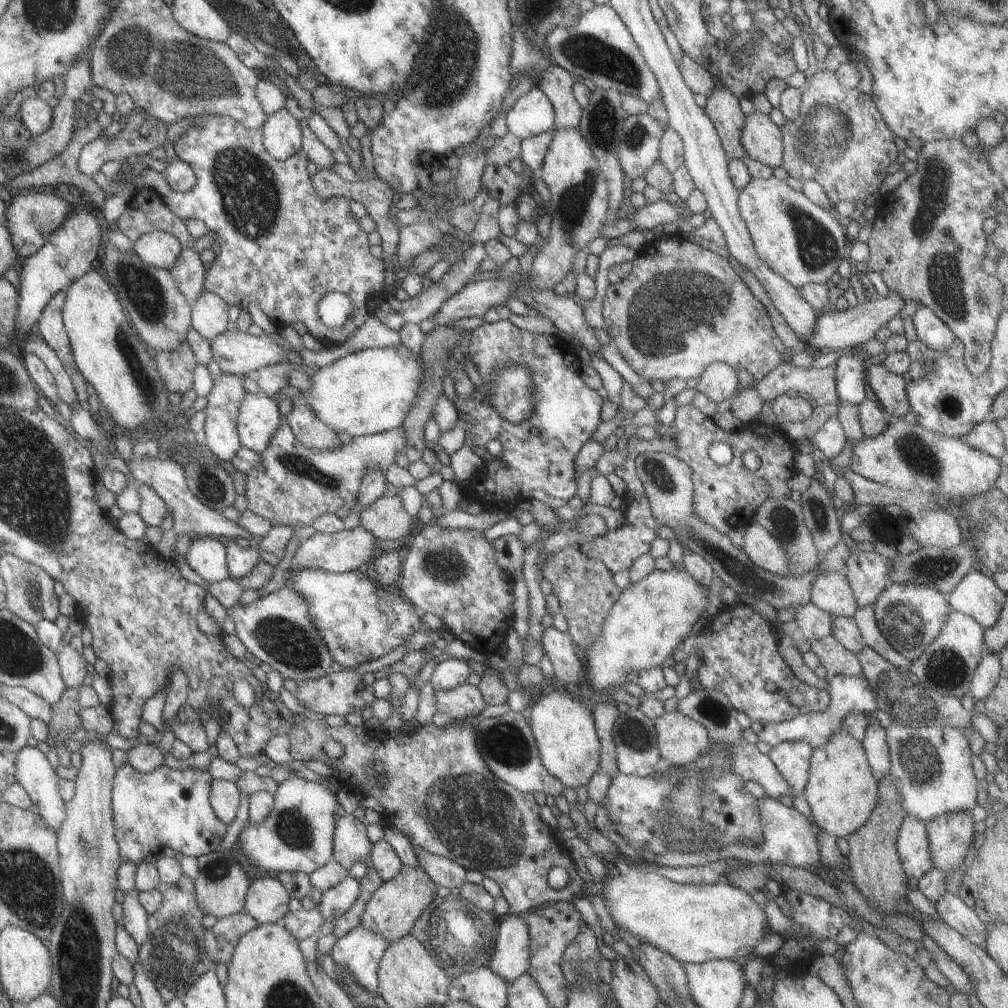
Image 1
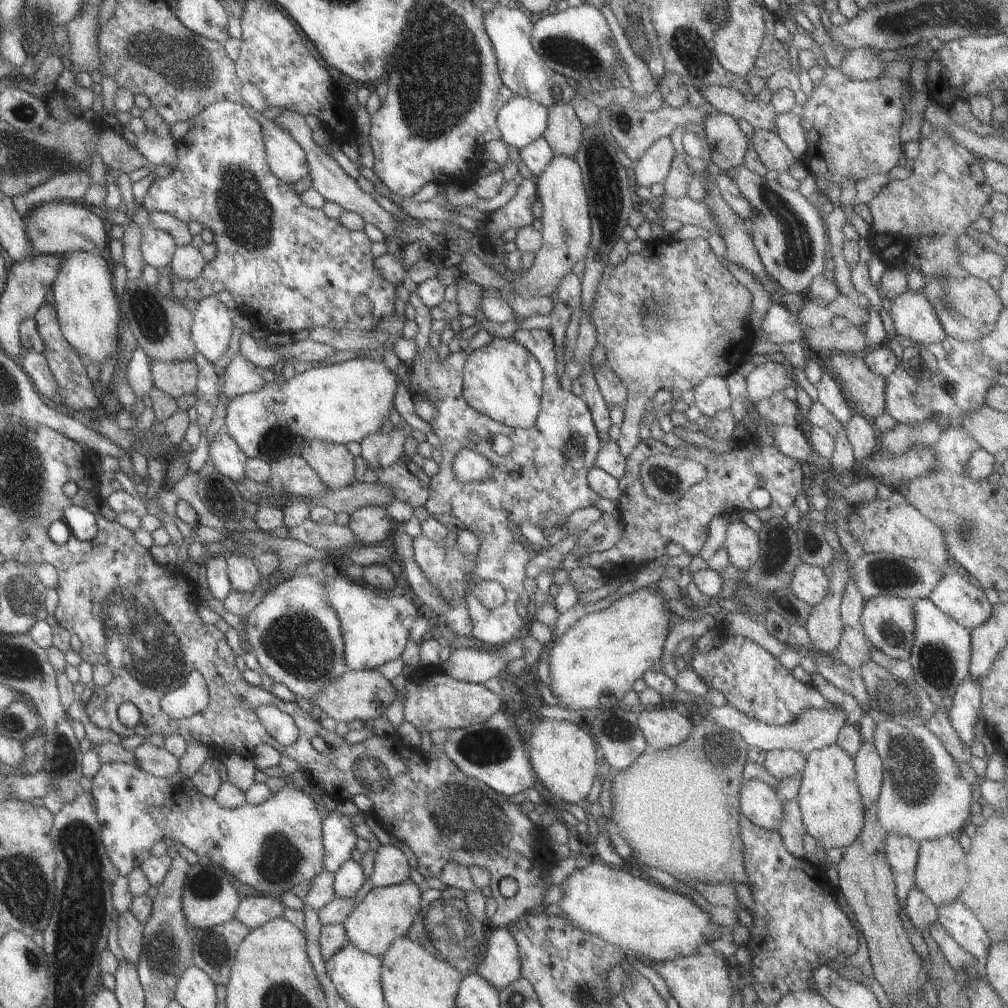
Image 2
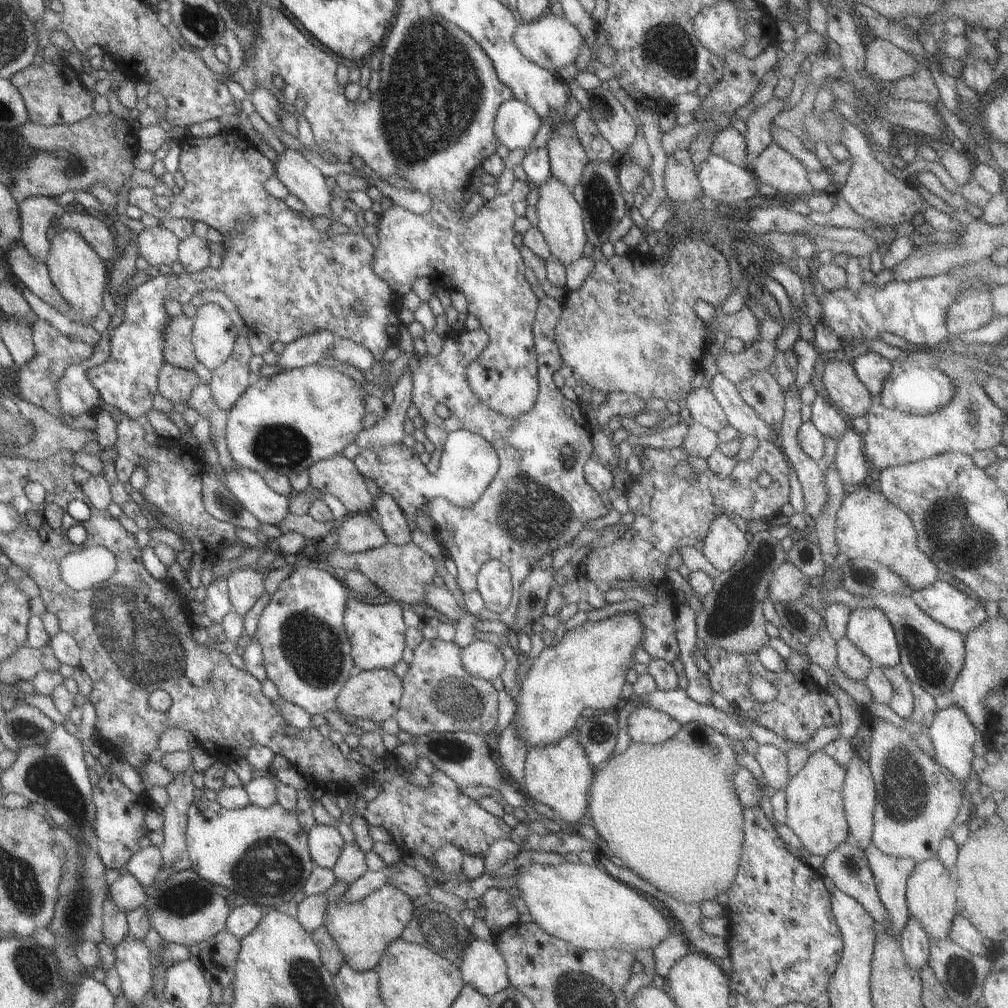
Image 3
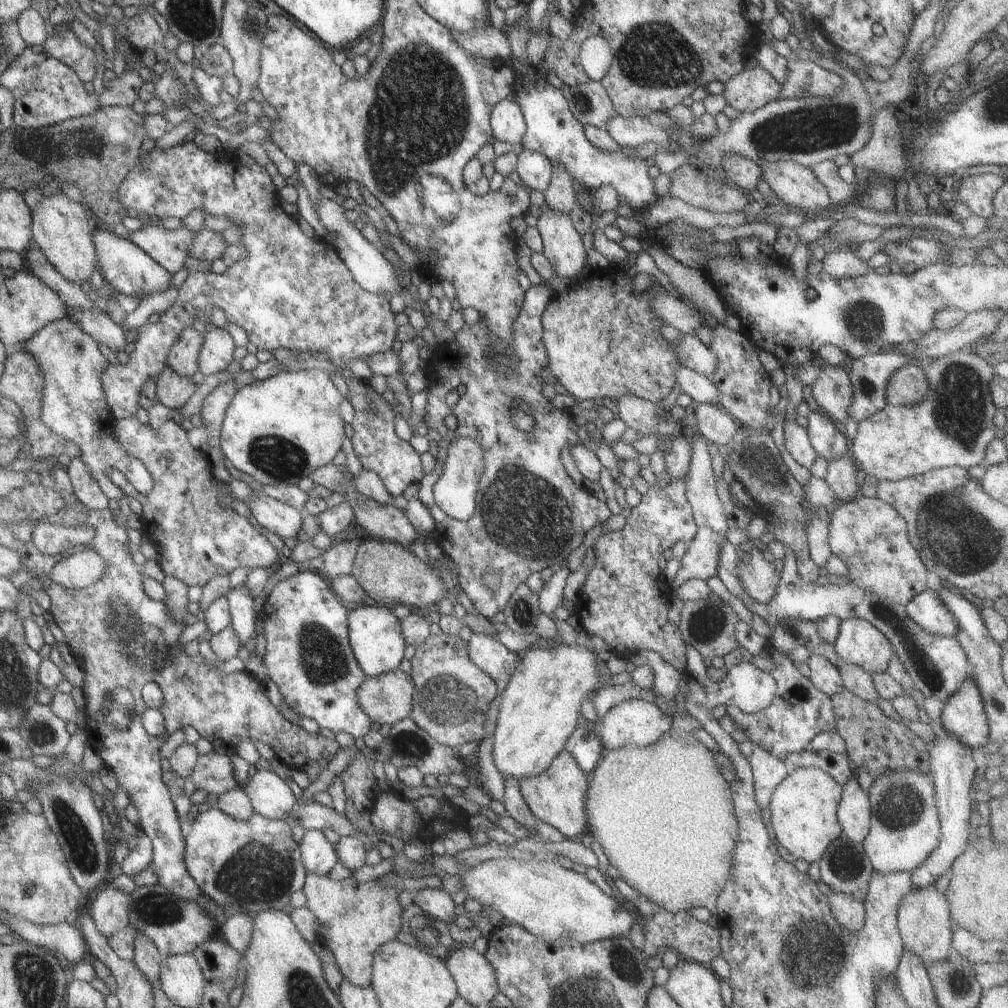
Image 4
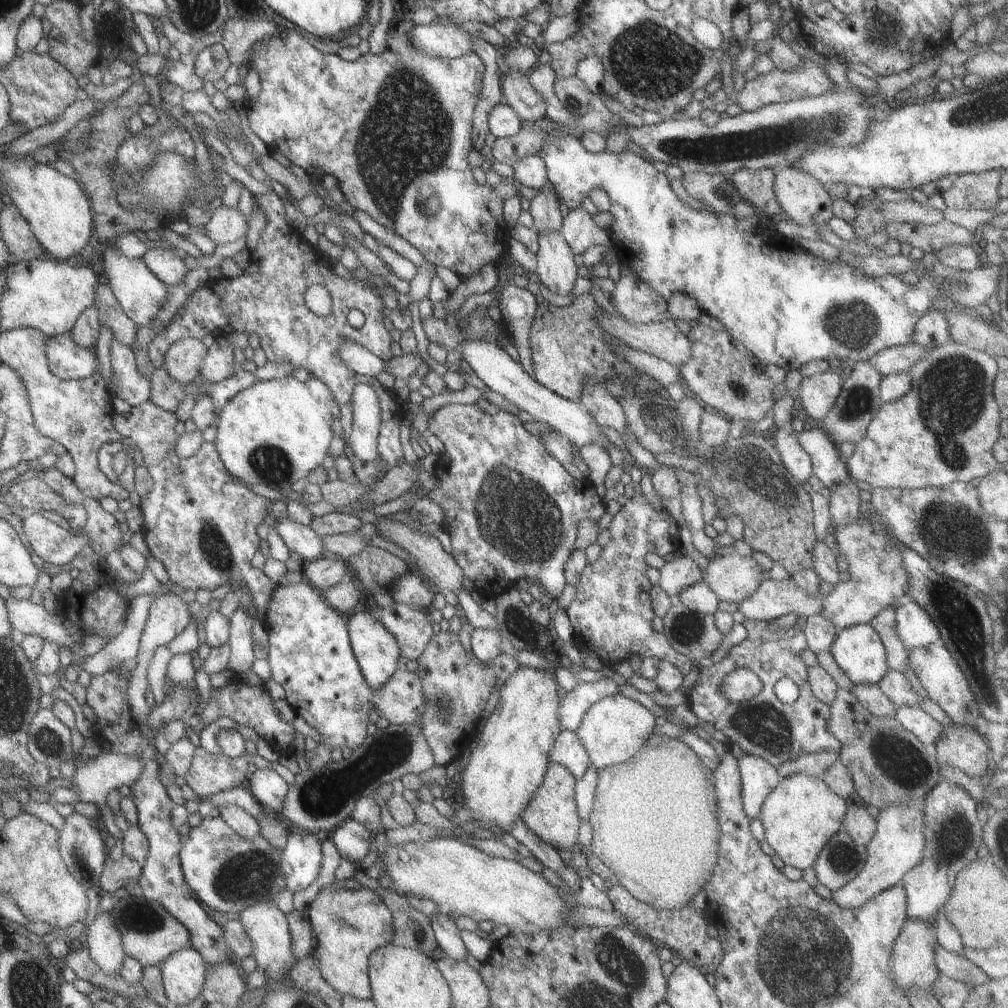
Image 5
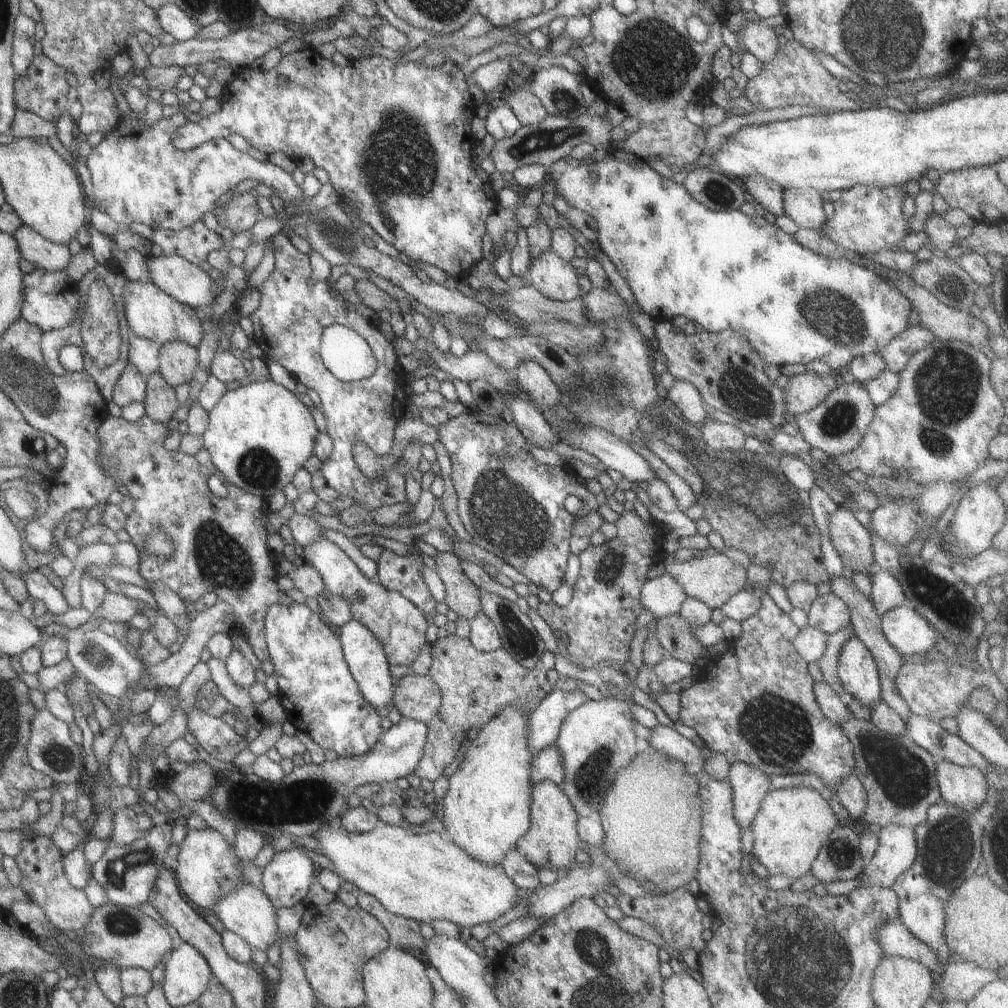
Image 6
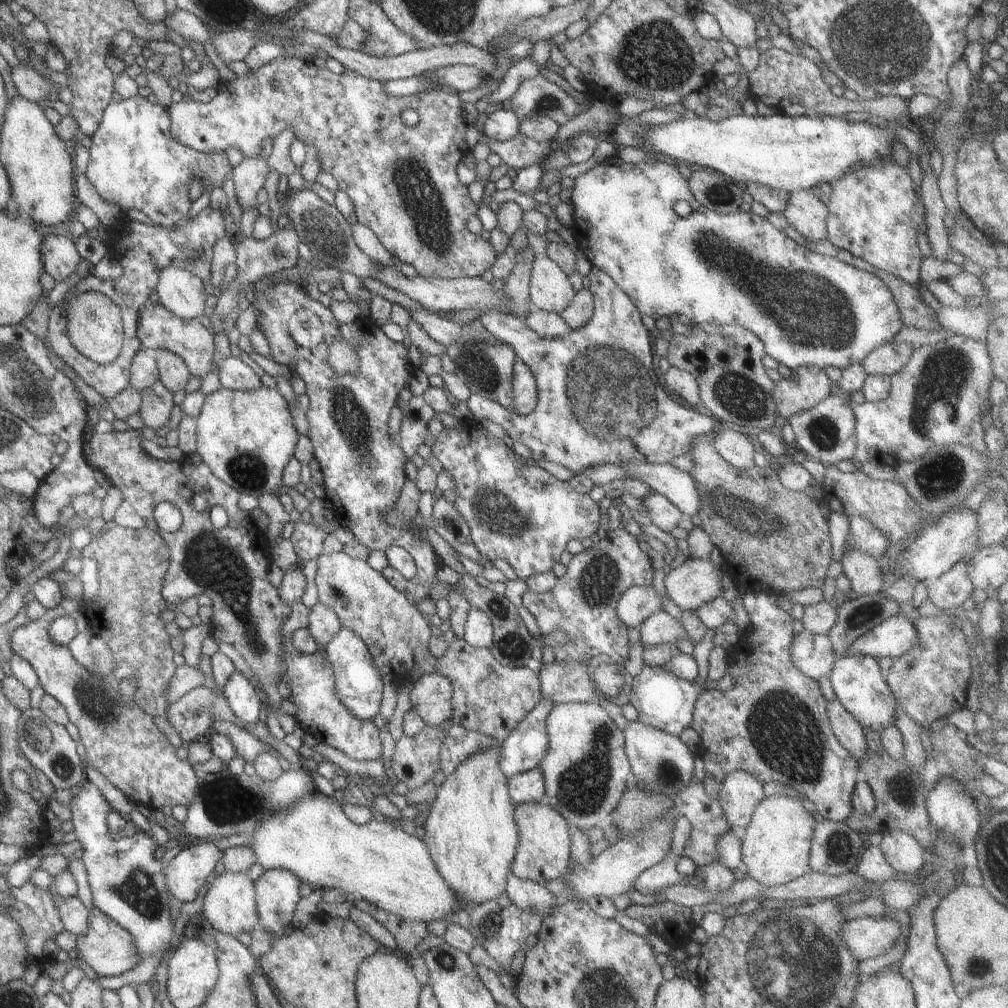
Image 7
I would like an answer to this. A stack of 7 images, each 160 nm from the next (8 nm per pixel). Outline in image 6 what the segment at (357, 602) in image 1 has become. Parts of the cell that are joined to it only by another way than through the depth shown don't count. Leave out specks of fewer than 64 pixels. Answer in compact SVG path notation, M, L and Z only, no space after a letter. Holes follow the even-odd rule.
M355 619L345 621L337 628L337 636L341 645L344 661L351 673L352 679L359 687L359 692L367 704L373 708L388 705L392 695L393 678L389 676L389 663L383 652L381 643L375 635Z

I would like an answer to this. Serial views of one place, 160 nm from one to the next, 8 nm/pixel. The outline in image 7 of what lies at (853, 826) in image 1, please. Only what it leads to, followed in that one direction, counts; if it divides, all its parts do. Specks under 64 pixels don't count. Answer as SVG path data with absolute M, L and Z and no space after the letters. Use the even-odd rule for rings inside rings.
M787 796L763 798L753 808L749 823L740 840L740 865L747 877L769 887L783 885L810 871L811 830L816 822L805 801Z

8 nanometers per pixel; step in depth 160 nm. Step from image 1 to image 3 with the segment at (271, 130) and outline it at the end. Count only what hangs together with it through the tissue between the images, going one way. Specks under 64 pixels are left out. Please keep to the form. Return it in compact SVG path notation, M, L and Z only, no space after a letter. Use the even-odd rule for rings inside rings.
M287 147L277 154L274 163L275 178L294 194L307 212L313 216L323 216L329 209L332 200L329 192L329 180L299 153Z

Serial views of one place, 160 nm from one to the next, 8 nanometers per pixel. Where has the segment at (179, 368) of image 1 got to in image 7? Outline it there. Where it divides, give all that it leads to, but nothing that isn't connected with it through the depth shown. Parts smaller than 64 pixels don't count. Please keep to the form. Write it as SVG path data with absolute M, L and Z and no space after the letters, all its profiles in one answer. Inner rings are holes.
M156 381L153 385L143 389L137 415L143 426L157 428L165 426L169 413L173 410L172 393L165 389L161 382Z

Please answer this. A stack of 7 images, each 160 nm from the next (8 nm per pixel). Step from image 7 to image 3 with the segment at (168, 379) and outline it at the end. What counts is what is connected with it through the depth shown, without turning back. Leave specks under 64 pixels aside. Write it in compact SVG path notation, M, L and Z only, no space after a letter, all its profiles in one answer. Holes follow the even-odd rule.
M187 315L170 317L162 330L162 359L171 366L191 370L196 358L190 339L192 318Z

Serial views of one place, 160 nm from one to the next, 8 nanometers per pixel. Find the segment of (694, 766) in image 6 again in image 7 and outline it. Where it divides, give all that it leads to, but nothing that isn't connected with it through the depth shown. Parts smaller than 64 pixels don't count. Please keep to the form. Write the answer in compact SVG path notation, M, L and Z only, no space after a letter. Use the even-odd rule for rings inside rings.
M628 722L622 730L623 752L629 764L632 785L639 792L663 794L673 798L693 780L693 753L689 752L678 736L671 736L661 730L637 722Z

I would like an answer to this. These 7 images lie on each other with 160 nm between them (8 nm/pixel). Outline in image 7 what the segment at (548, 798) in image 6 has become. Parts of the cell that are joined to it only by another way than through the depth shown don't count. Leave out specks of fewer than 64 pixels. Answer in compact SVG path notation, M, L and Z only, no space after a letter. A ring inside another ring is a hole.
M542 800L538 803L521 802L519 806L514 806L513 822L517 830L517 845L510 865L510 874L521 880L541 884L560 877L570 865L571 842L565 820Z

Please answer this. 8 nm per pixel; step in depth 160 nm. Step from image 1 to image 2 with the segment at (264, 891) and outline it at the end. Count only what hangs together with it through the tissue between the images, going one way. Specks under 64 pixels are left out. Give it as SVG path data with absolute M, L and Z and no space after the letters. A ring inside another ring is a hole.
M271 895L245 896L240 899L233 918L251 930L265 921L281 917L285 909L280 899Z

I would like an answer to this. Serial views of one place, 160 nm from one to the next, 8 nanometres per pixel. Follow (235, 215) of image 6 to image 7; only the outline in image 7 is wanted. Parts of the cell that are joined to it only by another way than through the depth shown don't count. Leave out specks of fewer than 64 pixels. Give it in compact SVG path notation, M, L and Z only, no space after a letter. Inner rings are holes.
M262 154L243 157L231 170L231 181L235 188L235 197L241 209L257 206L255 196L261 190L268 173L266 158Z

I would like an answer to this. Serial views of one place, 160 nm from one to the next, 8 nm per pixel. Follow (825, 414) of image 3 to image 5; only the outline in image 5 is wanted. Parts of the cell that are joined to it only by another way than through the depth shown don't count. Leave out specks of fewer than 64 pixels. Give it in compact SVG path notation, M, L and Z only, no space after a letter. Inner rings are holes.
M821 427L800 431L796 434L796 439L809 455L811 473L821 481L824 493L848 475L845 460L841 460L834 442Z

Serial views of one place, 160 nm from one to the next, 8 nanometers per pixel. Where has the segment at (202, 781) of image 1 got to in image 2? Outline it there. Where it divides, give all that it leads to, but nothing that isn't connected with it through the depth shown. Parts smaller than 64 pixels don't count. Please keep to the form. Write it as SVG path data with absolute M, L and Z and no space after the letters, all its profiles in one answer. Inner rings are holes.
M101 763L96 774L90 778L91 786L89 786L89 792L92 794L92 801L95 809L95 816L98 825L100 826L100 841L104 846L107 858L111 861L111 864L117 869L119 875L126 875L130 870L137 868L147 855L147 851L152 846L153 843L159 840L170 840L173 844L175 842L183 844L189 850L193 851L198 858L207 856L211 859L211 862L206 863L209 865L217 865L220 869L223 869L228 875L233 876L243 882L243 884L249 884L253 886L257 892L261 895L271 895L272 897L279 898L283 892L287 892L291 887L295 886L301 880L311 880L316 874L319 874L322 870L322 858L324 855L321 839L320 839L320 826L321 814L317 811L317 805L309 793L304 789L300 789L287 783L283 785L283 788L280 788L277 792L272 793L272 795L265 800L265 802L248 805L243 802L243 804L232 809L224 809L215 804L215 801L208 796L203 795L198 792L196 788L189 788L185 793L183 791L182 784L178 783L174 786L171 785L168 778L163 777L154 777L153 775L147 774L145 771L142 771L137 765L129 763Z

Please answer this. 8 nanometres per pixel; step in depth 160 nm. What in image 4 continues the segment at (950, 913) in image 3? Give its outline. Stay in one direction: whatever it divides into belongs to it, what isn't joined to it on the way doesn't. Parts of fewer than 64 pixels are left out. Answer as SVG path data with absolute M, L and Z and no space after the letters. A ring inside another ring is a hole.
M933 885L911 889L899 903L896 927L902 940L902 950L913 953L925 965L948 958L953 924L949 918L949 905L945 895Z

